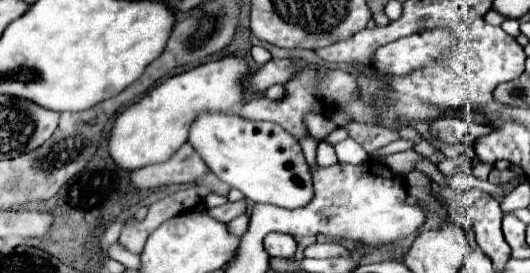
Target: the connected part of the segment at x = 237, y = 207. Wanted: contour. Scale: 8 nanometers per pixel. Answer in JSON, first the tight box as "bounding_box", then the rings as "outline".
{"bounding_box":[205,200,245,224],"outline":[[[239,200],[239,202],[227,202],[223,206],[215,206],[215,208],[207,208],[205,214],[209,214],[211,218],[219,220],[219,222],[225,222],[229,224],[233,218],[241,216],[245,212],[245,202]]]}

